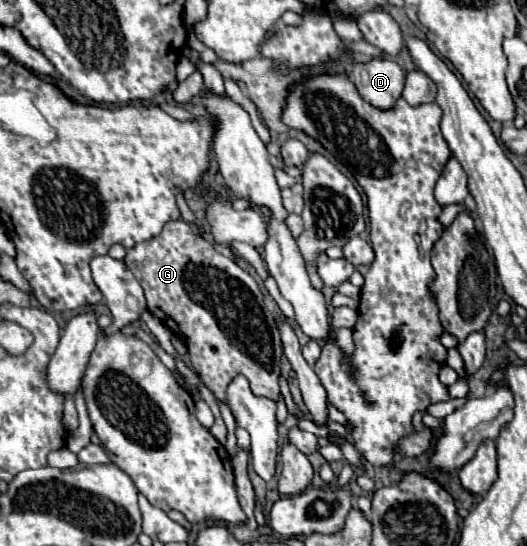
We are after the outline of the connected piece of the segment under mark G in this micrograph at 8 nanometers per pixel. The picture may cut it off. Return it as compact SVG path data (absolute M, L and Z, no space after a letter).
M184 220L166 222L156 238L140 242L134 248L130 248L126 252L124 262L134 272L136 280L142 284L148 310L154 316L158 316L172 330L172 334L184 340L186 348L190 346L188 354L194 372L220 402L228 404L226 388L236 374L248 378L254 396L266 396L270 400L278 400L282 340L274 312L268 308L258 282L246 270L242 270L236 262L216 252L214 244L196 234Z

